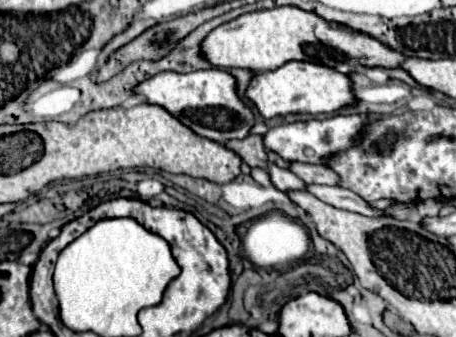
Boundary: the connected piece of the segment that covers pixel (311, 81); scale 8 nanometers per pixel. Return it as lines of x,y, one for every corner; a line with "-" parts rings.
291,61
275,71
253,75
251,85
247,89
247,97
265,119
289,113
333,113
345,105
355,103
351,93
351,81
347,75
305,61

